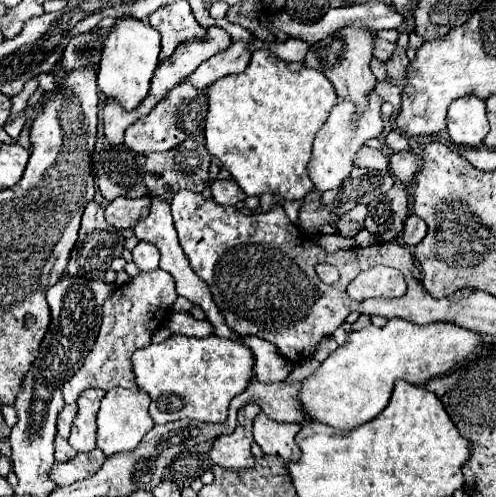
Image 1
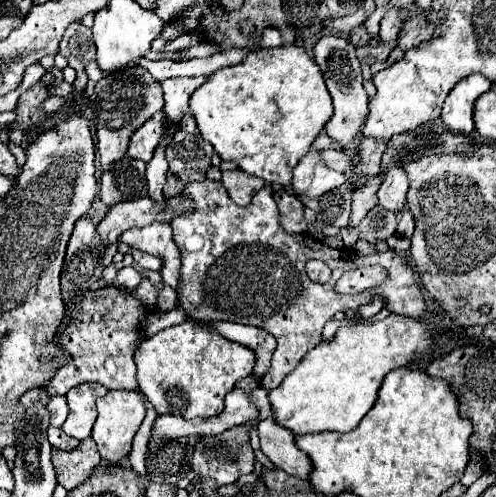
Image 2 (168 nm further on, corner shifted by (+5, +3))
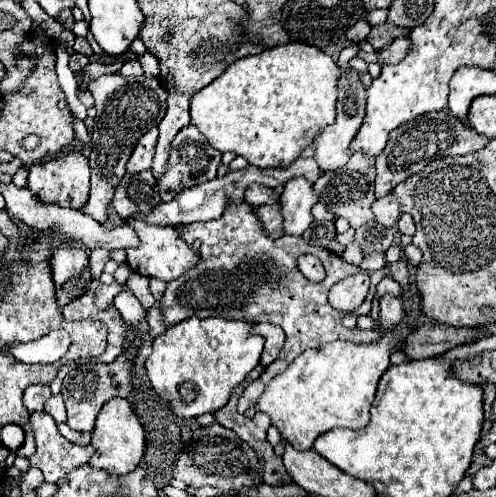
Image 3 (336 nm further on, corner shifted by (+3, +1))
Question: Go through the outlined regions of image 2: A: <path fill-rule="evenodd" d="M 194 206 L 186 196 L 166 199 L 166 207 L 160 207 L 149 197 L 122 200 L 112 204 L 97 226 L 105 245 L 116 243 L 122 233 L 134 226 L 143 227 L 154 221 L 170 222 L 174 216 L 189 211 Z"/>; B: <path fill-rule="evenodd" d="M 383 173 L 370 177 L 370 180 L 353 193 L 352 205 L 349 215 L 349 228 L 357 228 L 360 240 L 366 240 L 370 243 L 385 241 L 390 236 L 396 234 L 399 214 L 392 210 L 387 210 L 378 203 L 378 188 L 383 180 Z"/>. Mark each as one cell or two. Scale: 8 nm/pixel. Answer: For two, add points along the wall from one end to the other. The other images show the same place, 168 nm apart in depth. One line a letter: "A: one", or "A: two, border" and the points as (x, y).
A: one
B: two, border (378, 203), (365, 215), (355, 227)

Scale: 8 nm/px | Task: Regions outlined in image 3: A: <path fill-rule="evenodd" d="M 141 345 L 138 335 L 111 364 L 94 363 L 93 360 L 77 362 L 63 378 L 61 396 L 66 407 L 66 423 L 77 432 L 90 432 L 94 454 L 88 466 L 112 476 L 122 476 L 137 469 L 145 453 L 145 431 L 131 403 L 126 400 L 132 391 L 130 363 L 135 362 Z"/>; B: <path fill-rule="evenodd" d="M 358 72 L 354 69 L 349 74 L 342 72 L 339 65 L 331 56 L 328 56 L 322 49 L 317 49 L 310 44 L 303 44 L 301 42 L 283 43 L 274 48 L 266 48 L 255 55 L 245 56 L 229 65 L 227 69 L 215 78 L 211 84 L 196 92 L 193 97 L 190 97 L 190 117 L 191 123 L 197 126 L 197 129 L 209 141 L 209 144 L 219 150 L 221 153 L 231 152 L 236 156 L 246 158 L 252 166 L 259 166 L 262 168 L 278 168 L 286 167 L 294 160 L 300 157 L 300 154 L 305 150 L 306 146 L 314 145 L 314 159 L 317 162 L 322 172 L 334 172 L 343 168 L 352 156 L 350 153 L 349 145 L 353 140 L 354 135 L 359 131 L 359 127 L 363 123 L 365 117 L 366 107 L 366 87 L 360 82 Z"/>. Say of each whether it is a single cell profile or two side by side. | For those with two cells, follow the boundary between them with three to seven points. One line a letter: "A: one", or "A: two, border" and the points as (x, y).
A: two, border (126, 398), (120, 396), (111, 397), (98, 411), (91, 432)
B: two, border (342, 72), (337, 82), (335, 118), (314, 136), (312, 144)

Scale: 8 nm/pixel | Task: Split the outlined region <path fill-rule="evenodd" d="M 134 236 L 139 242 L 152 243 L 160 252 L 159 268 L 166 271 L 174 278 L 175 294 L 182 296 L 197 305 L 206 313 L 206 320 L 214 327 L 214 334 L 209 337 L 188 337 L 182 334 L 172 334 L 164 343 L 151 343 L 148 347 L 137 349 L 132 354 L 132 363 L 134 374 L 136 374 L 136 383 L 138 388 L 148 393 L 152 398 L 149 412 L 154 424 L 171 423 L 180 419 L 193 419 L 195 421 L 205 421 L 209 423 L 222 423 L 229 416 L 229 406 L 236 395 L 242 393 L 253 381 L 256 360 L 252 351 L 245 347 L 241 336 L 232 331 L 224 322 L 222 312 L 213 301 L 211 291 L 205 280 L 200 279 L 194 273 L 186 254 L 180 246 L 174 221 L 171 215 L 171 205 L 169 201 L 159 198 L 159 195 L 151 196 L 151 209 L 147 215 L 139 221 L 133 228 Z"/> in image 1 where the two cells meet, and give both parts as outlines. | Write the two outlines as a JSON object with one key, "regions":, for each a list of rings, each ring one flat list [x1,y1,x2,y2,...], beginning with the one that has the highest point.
{"regions":[[[159,195,151,196,151,209,149,209,148,214,144,215,139,223,134,226,133,230,133,234,138,238,139,242,152,243,152,245,158,248,161,256,159,268,174,278,175,294,185,297,188,301,191,301,194,306,197,305,206,313,206,320,214,327,214,335,241,342,241,336,238,336,238,334,232,331,231,327,228,327,227,323,224,322,224,316,218,309,218,306,216,306,216,303,214,303,207,282,200,279,200,277,194,273,192,267,190,267,188,258,186,258,186,254,184,254,178,240,169,201,159,198]],[[172,334,164,343,151,343,132,354,138,388,152,398,149,412,154,424,193,419,222,423,229,416,229,406,236,395,253,381,256,360,243,342,209,335,188,337]]]}

